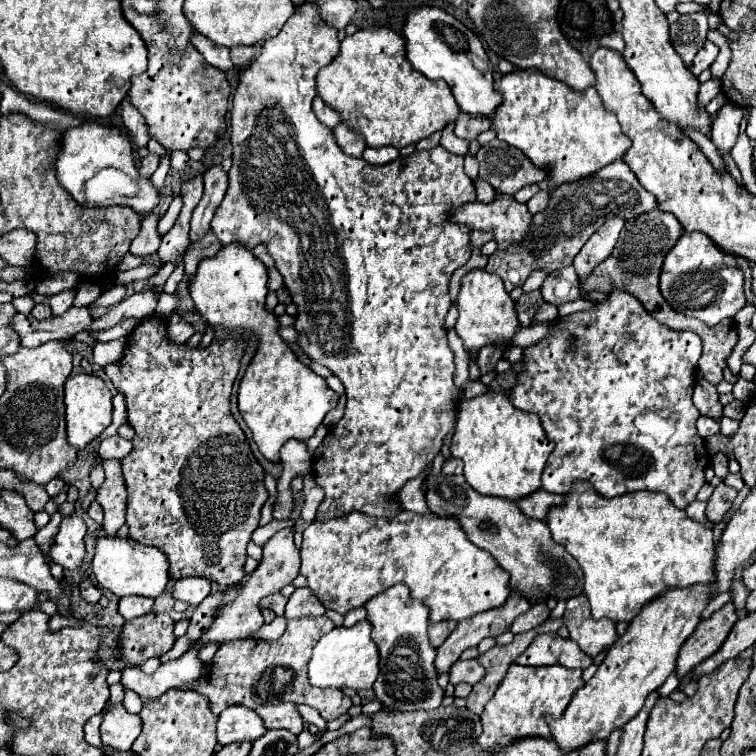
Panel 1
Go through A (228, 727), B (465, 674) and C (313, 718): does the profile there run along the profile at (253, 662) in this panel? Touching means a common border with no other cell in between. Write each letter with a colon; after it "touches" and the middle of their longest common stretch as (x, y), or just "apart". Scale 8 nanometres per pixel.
A: touches (237, 703)
B: apart
C: touches (314, 709)

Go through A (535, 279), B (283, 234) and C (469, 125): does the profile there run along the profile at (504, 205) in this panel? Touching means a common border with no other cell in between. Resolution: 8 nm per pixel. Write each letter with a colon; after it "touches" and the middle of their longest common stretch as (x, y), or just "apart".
A: apart
B: touches (459, 224)
C: apart

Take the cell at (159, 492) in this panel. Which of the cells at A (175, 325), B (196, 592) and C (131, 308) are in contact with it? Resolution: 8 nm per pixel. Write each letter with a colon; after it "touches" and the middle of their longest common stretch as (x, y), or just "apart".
A: touches (170, 339)
B: touches (196, 576)
C: touches (146, 319)

